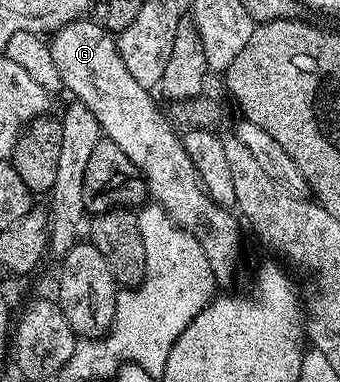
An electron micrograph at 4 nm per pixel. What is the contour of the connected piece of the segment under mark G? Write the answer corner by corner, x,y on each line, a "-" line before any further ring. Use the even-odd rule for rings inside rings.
92,18
72,20
56,29
50,36
54,63
61,75
65,89
73,92
75,99
84,104
100,123
101,133
112,140
138,166
148,183
148,195
168,211
170,218
182,230
186,230
202,246
210,262
210,270
217,281
224,279
236,268
236,243
240,240
237,217
229,209
219,208
200,183
194,162
184,149
184,141
169,117
160,113
152,101
153,93
134,82
126,62
122,62
116,48
117,37

